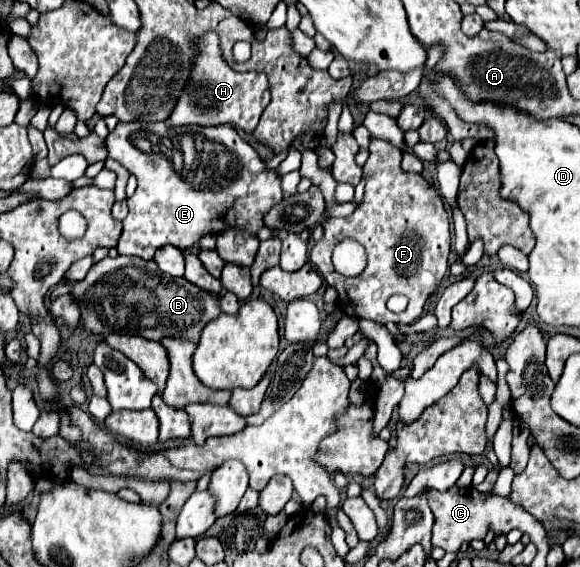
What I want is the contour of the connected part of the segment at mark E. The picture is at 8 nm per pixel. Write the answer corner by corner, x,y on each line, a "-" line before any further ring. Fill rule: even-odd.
131,121
131,123
117,123
117,127
107,135
105,139
105,147
107,147
107,157
119,161
127,171
131,171
137,181
139,181
139,189
135,191
133,197
127,199
127,205
129,205
129,215
123,219
123,233
119,237
119,243
117,243
117,251
121,255
137,255
137,257
143,257
143,259
153,259
155,251
161,249
163,245
175,245
179,247
181,251
185,249
191,249
203,235
207,233
221,233
229,227
237,227
237,229
245,229
249,231
251,235
257,237
259,229
263,227
263,217
267,215
267,211
277,205
281,199
283,199
283,189
281,189
281,177
275,169
267,169
267,163
259,157
259,153
237,133
237,129
233,125
211,125
211,127
199,127
199,125
185,125
185,127
169,127
167,123
141,123
141,121
-
185,135
185,171
177,171
177,165
173,163
173,139
179,139

